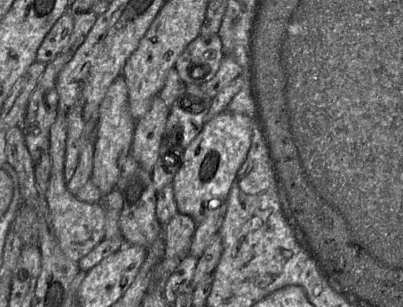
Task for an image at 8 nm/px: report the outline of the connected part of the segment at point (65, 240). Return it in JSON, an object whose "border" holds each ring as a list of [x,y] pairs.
{"border":[[[51,171],[45,198],[62,252],[69,259],[79,262],[104,239],[105,210],[103,206],[99,203],[82,202],[72,195],[66,187],[64,171]]]}

